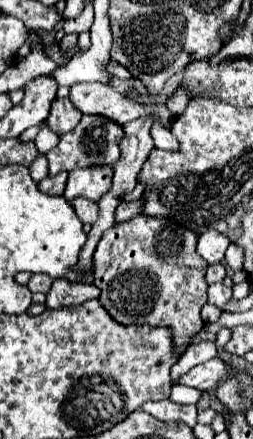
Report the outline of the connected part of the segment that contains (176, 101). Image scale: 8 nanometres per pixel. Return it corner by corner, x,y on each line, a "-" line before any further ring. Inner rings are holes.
178,89
174,95
170,95
166,107
170,109
170,113
172,113
174,117
182,117
182,113
184,113
188,101
190,101
190,99
186,97
186,89

